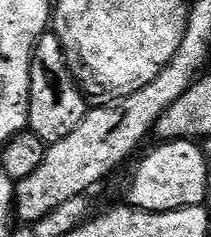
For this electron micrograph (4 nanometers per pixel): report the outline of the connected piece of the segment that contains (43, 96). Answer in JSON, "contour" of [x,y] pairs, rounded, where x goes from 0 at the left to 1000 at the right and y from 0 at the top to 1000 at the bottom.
{"contour":[[[251,139],[194,148],[161,194],[142,262],[142,511],[137,549],[223,612],[303,595],[379,511],[408,502],[417,422],[370,371],[370,346],[332,300],[284,156]]]}

